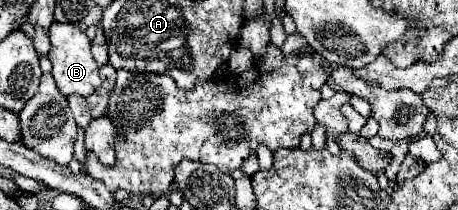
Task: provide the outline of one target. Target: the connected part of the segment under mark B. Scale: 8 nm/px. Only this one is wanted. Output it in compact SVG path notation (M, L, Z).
M53 23L49 29L49 39L51 39L51 51L49 51L49 61L53 63L53 79L61 91L61 95L71 95L71 93L79 93L79 95L89 95L93 93L99 83L99 65L91 55L91 41L87 39L87 35L69 23Z

